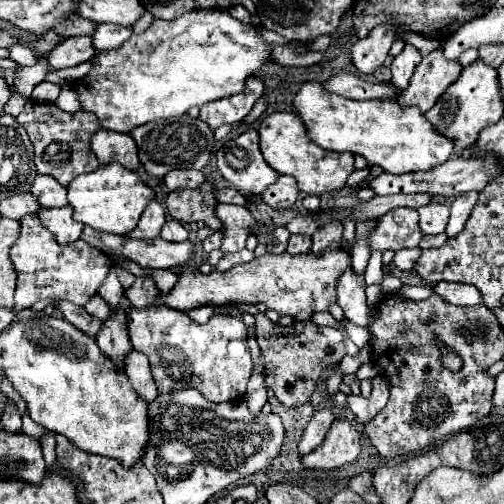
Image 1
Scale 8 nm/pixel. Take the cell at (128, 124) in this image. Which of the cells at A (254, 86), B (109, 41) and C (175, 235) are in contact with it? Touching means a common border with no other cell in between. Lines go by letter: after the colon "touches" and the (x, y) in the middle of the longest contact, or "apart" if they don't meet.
A: touches (232, 94)
B: touches (118, 46)
C: apart

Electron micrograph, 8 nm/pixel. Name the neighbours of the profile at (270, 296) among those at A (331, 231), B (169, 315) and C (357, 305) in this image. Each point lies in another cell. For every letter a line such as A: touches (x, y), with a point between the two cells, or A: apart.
A: touches (325, 250)
B: touches (172, 307)
C: touches (337, 282)

